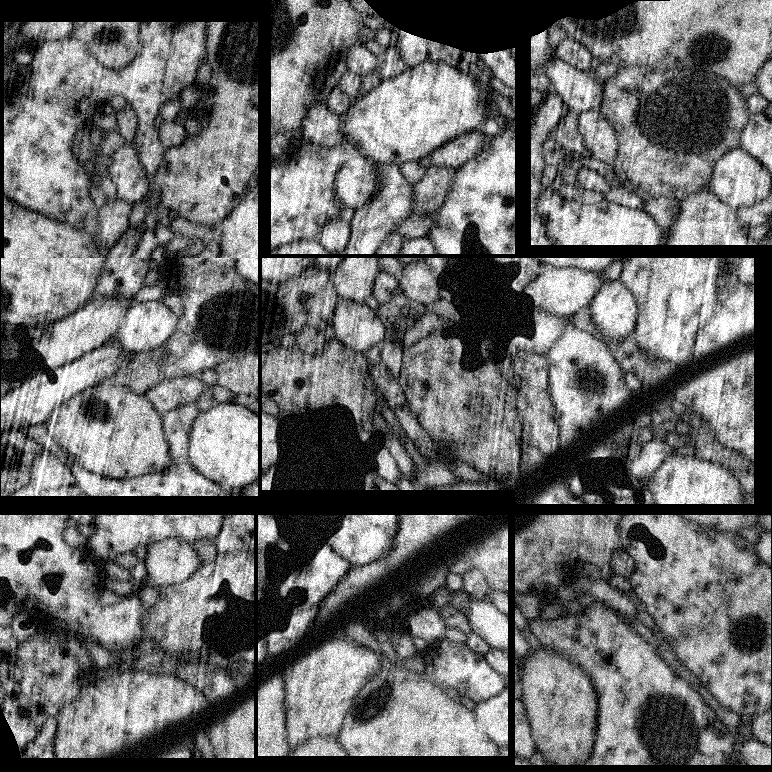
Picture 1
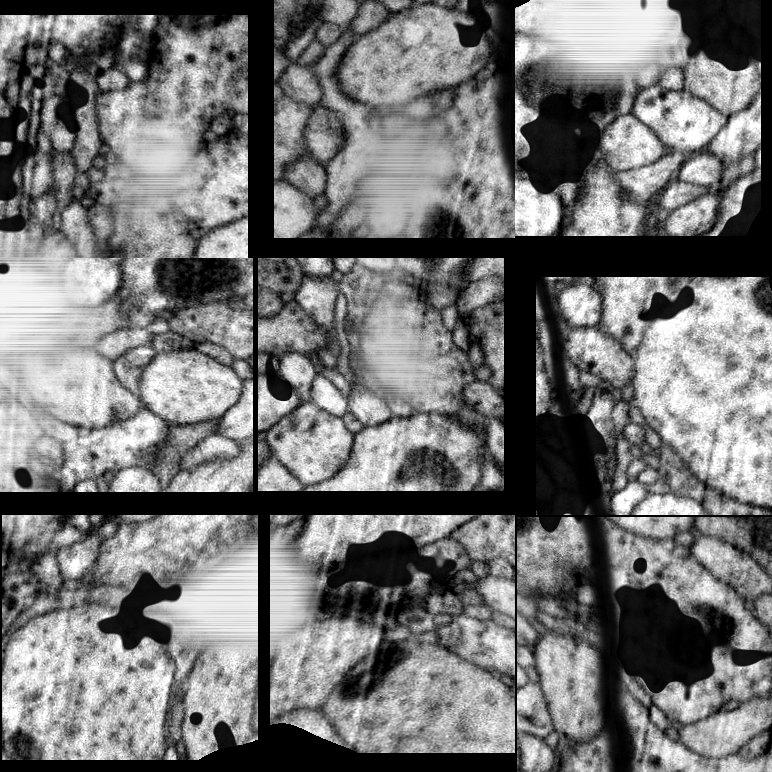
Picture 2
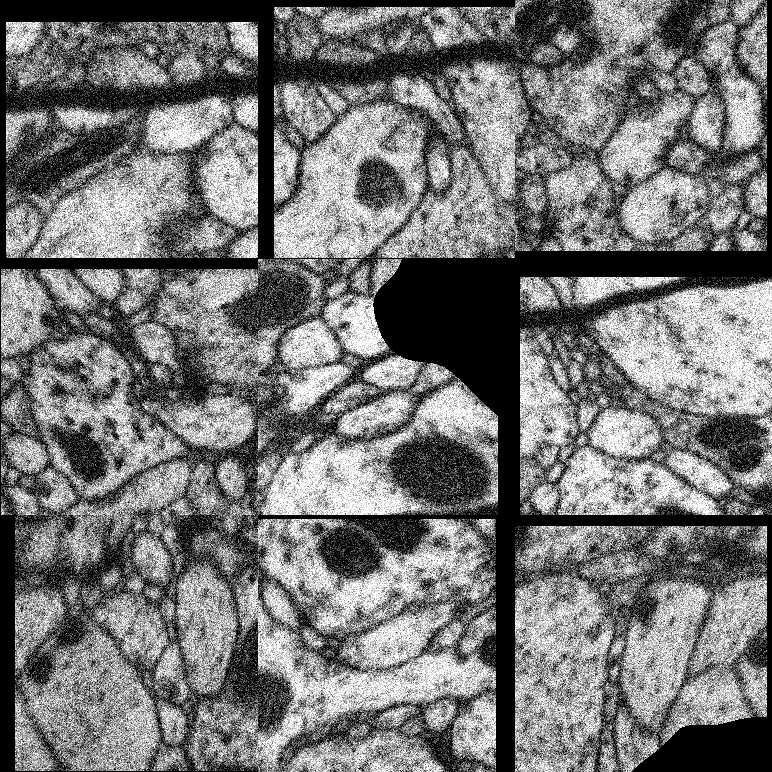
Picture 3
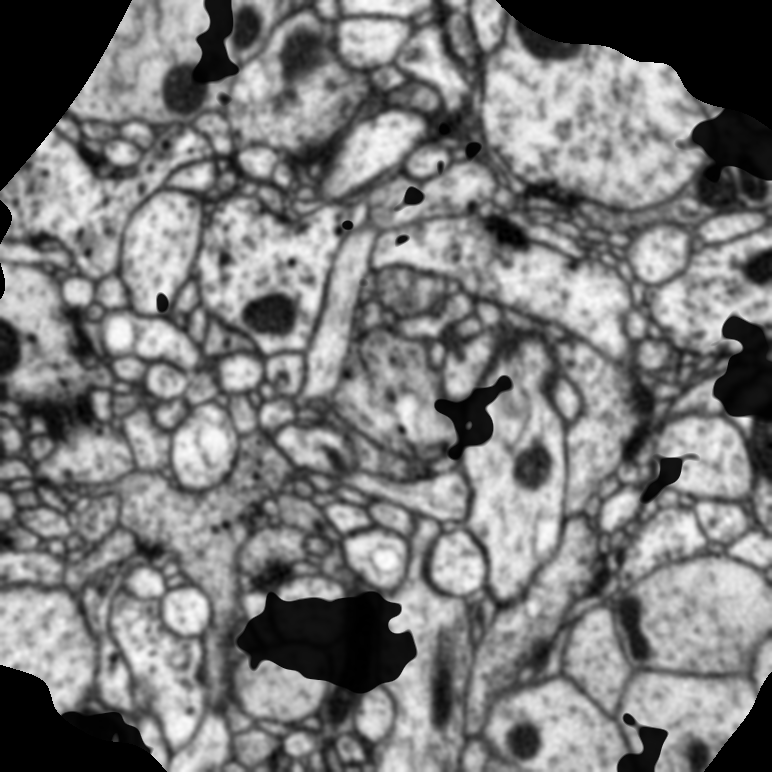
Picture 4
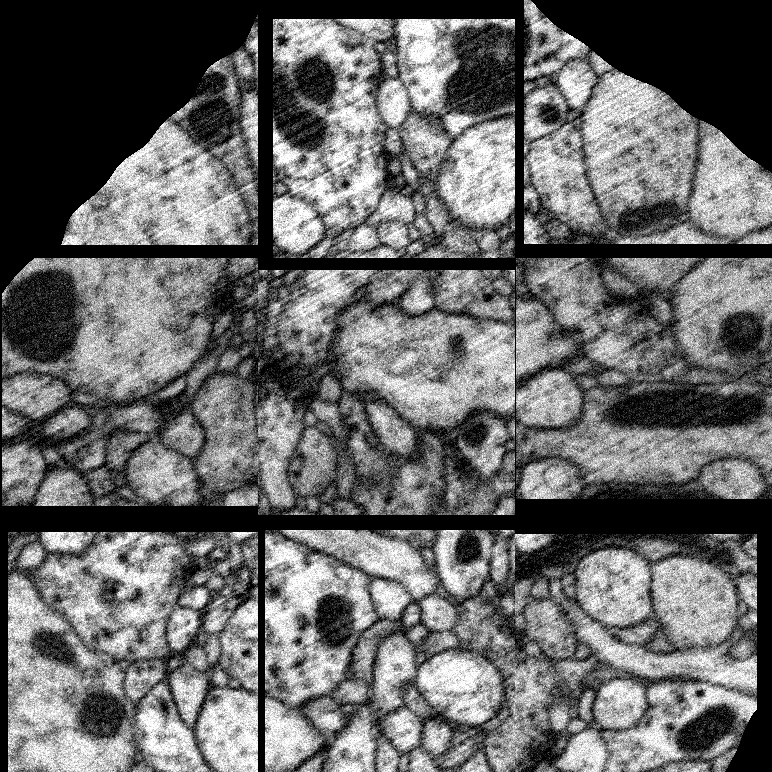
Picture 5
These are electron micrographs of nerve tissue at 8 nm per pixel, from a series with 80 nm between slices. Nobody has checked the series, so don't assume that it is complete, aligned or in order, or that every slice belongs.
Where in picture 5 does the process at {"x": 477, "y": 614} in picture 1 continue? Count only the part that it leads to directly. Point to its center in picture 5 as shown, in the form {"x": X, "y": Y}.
{"x": 528, "y": 238}

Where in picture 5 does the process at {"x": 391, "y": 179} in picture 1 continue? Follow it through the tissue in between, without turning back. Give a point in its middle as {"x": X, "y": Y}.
{"x": 348, "y": 771}

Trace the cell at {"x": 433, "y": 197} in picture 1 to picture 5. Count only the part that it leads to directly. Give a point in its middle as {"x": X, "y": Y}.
{"x": 361, "y": 663}

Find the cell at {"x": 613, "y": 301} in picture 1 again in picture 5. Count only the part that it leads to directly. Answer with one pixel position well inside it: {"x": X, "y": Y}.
{"x": 185, "y": 435}

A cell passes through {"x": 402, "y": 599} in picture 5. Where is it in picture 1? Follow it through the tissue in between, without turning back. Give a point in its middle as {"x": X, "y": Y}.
{"x": 418, "y": 282}

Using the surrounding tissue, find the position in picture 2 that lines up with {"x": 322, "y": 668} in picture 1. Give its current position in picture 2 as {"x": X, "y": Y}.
{"x": 310, "y": 651}

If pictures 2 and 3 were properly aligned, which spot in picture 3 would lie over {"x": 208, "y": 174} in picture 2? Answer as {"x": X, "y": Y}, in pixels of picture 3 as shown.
{"x": 630, "y": 133}

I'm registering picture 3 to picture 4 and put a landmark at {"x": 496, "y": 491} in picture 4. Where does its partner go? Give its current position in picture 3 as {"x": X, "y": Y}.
{"x": 348, "y": 161}

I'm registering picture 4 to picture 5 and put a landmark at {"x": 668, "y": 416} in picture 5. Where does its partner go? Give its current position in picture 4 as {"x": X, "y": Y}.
{"x": 437, "y": 666}

